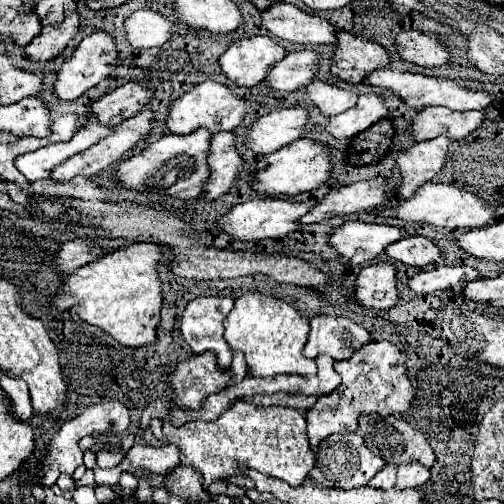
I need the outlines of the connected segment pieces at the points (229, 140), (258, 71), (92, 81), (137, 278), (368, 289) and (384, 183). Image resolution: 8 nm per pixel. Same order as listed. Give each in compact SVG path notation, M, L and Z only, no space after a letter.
M222 131L216 133L210 141L208 165L212 169L210 185L206 185L204 197L208 201L222 197L224 193L232 191L238 183L240 169L244 167L244 157L236 149L236 133Z
M254 35L238 39L220 57L220 67L228 79L238 85L258 85L270 73L270 65L276 65L286 57L286 49L268 35Z
M92 33L88 35L72 53L72 57L60 67L58 71L58 81L54 85L54 93L64 99L64 101L72 101L76 97L80 97L84 91L92 89L94 85L98 85L100 81L104 81L106 77L110 77L114 73L114 69L118 67L118 43L110 33Z
M134 243L102 255L98 261L80 267L66 279L54 307L58 311L76 309L86 323L104 329L122 345L142 347L154 343L164 301L158 271L160 259L162 253L156 243Z
M372 263L358 275L356 299L364 307L390 309L400 301L396 287L396 267L390 263Z
M372 177L368 181L358 181L340 189L330 191L322 203L314 205L310 213L302 217L300 223L320 223L336 215L350 215L360 211L382 209L388 203L390 181L386 177Z

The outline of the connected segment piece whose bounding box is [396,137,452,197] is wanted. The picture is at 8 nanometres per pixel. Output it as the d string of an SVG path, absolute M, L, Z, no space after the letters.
M436 137L400 153L396 161L402 173L402 183L396 189L400 197L412 197L418 187L432 181L442 171L450 143L450 137Z

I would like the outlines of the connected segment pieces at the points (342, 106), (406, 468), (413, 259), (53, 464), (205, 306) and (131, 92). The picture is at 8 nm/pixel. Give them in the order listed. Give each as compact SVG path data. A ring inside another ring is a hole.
M312 81L306 87L310 99L314 101L316 107L320 107L320 111L324 115L338 115L344 113L346 109L352 109L358 103L358 93L352 89L344 89L338 85L332 85L328 81Z
M406 463L398 467L398 479L396 479L396 489L410 489L410 487L420 487L430 479L430 469L418 463Z
M412 235L404 241L396 241L386 247L386 253L394 261L402 261L412 267L426 267L442 261L440 245L424 235Z
M104 401L104 403L96 403L96 405L88 405L78 417L66 421L60 431L54 435L50 447L48 447L48 455L44 457L44 475L40 481L34 479L34 483L42 483L42 485L54 485L60 473L68 473L72 475L74 469L78 465L83 464L83 451L78 446L78 441L86 435L94 435L94 433L108 433L108 435L120 435L128 429L130 425L130 409L120 403L120 401Z
M198 297L190 301L182 315L182 337L194 353L214 351L222 369L230 367L232 349L224 339L224 317L232 311L234 301L228 297Z
M128 81L112 93L94 101L88 115L96 117L106 127L112 127L124 119L134 117L152 99L152 95L154 91L144 83Z

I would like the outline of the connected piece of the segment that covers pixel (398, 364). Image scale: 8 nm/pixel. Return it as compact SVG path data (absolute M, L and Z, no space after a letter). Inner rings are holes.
M368 341L362 349L350 355L350 361L336 361L334 369L342 375L342 383L330 393L318 397L314 407L306 413L308 439L314 449L322 439L332 433L352 433L358 429L360 413L378 415L402 415L408 411L414 399L414 389L406 375L406 357L398 347L388 341Z

